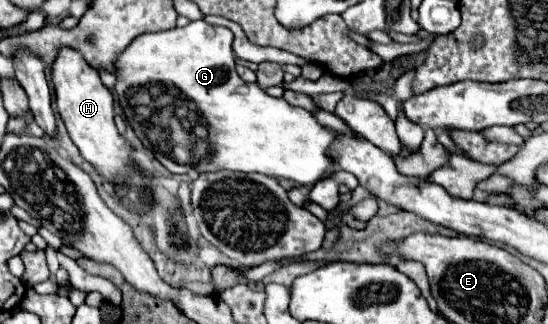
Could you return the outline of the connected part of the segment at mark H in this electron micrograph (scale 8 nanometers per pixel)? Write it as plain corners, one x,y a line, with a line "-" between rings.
63,46
57,52
51,66
51,80
55,88
57,110
67,126
73,144
79,148
83,158
91,162
107,182
121,178
127,172
127,164
137,166
129,156
129,142
117,132
113,122
113,94
103,86
99,72
91,68
77,50

